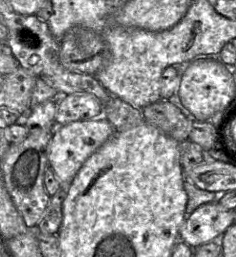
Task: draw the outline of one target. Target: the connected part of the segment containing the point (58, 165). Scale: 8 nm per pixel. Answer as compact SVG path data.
M103 116L92 120L59 125L48 146L49 167L55 172L60 185L67 189L84 162L115 133L112 124Z

